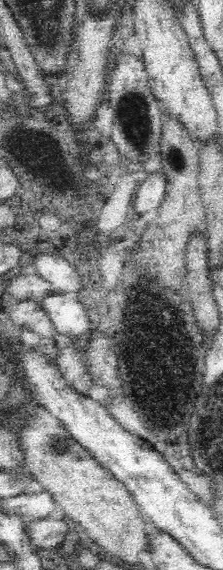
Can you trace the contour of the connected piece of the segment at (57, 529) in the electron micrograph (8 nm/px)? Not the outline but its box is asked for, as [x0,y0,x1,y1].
[28,516,70,550]

